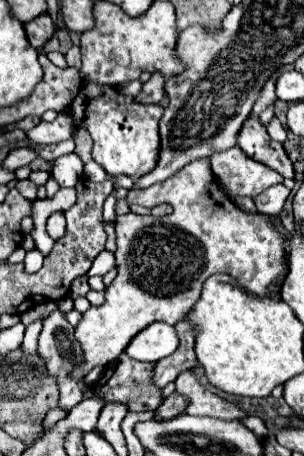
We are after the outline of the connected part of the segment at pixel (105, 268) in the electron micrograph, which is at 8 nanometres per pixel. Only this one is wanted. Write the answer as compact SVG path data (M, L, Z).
M104 250L104 252L100 252L100 254L96 256L92 268L88 270L88 276L96 276L96 274L98 274L98 276L104 276L104 274L110 272L114 266L116 266L116 264L114 264L114 252Z

